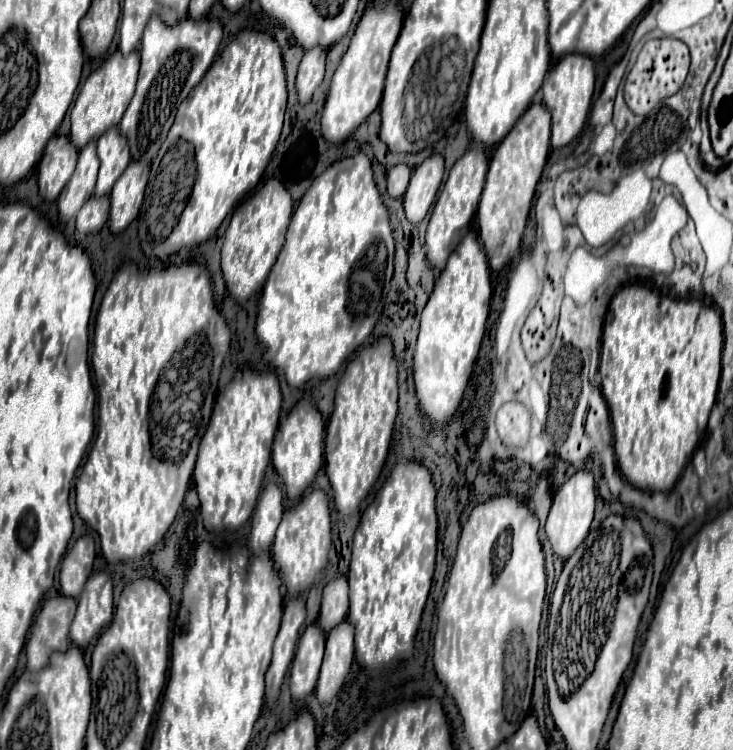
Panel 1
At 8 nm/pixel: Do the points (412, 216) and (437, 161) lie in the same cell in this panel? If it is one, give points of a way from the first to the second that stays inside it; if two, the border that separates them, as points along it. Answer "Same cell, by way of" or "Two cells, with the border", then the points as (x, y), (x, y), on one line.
Same cell, by way of (424, 171), (431, 164)

